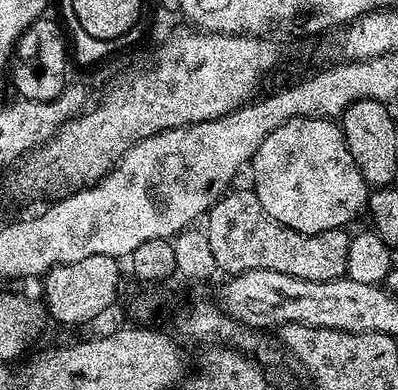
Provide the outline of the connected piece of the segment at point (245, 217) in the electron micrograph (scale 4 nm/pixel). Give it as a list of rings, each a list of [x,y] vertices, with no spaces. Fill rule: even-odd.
[[[245,188],[227,191],[206,215],[206,233],[214,251],[217,271],[233,276],[251,269],[266,269],[296,276],[299,280],[336,281],[347,275],[347,250],[350,234],[347,229],[303,234],[286,228],[262,208],[255,190]]]

